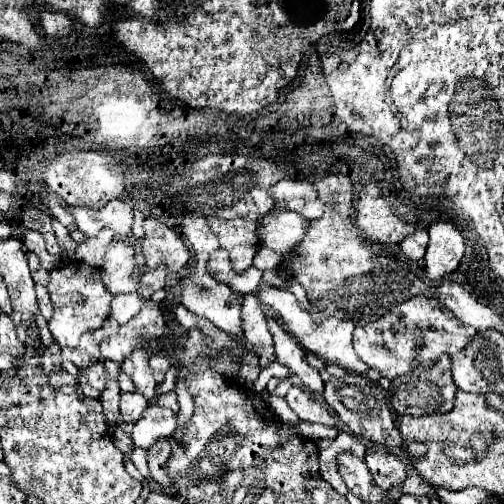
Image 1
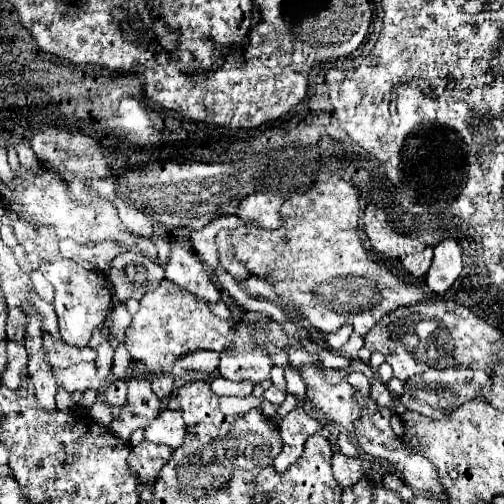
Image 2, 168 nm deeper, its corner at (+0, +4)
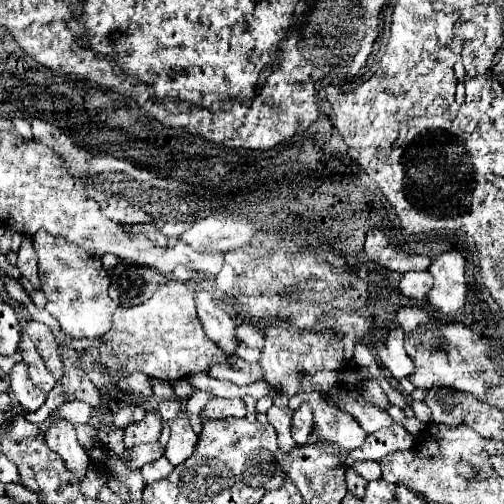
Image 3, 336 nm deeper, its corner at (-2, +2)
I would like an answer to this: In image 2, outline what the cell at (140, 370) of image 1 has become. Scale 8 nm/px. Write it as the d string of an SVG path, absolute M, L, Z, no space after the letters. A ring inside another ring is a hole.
M134 377L128 383L128 401L120 411L116 423L110 425L110 431L122 441L130 441L136 429L144 429L160 413L160 399L150 387L150 379Z

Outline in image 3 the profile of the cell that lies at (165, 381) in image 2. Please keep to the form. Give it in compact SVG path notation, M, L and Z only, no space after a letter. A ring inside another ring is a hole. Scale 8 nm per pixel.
M166 399L166 401L160 401L158 403L158 413L162 415L164 421L174 419L178 415L178 411L180 411L180 405L178 405L176 399Z

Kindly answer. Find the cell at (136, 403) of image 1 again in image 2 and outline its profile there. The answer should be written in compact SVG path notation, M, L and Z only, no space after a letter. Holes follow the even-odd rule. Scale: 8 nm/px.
M116 381L108 387L108 391L104 393L104 401L108 405L116 405L116 407L122 407L124 401L126 401L126 393L128 393L128 385L126 381Z

